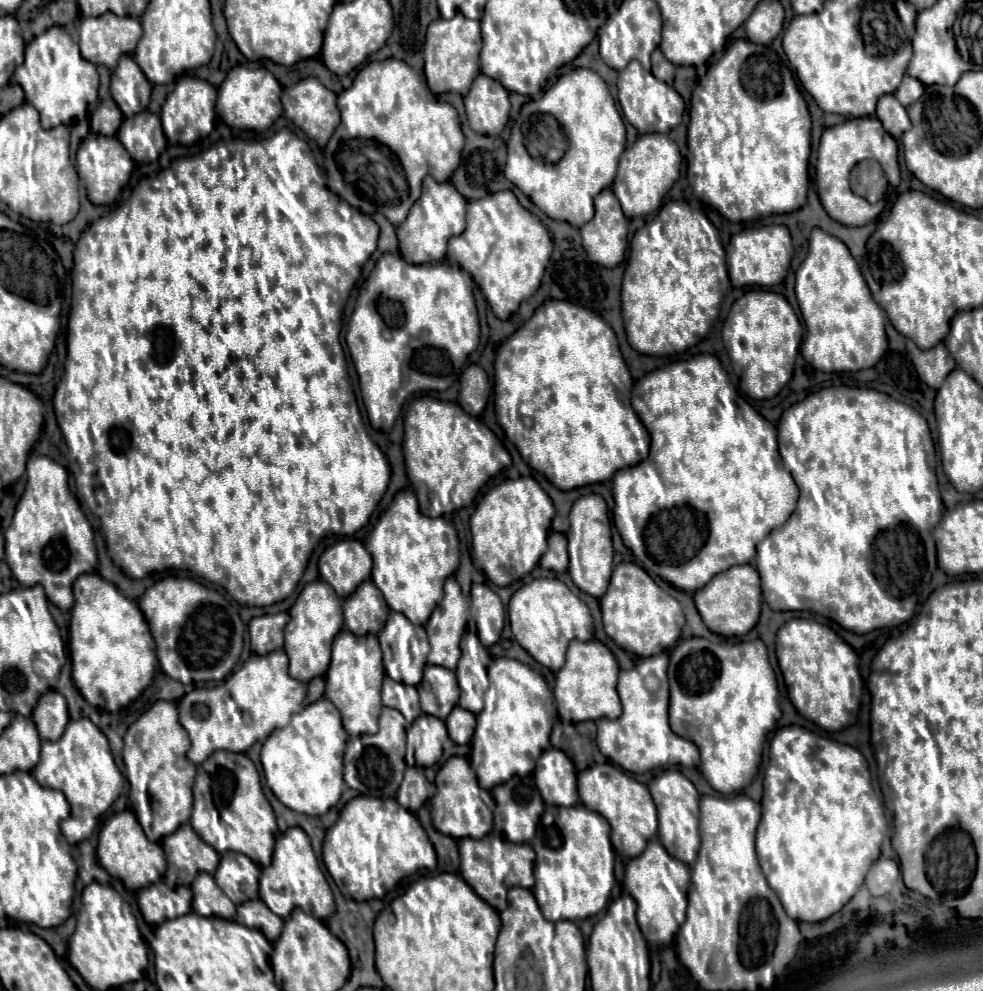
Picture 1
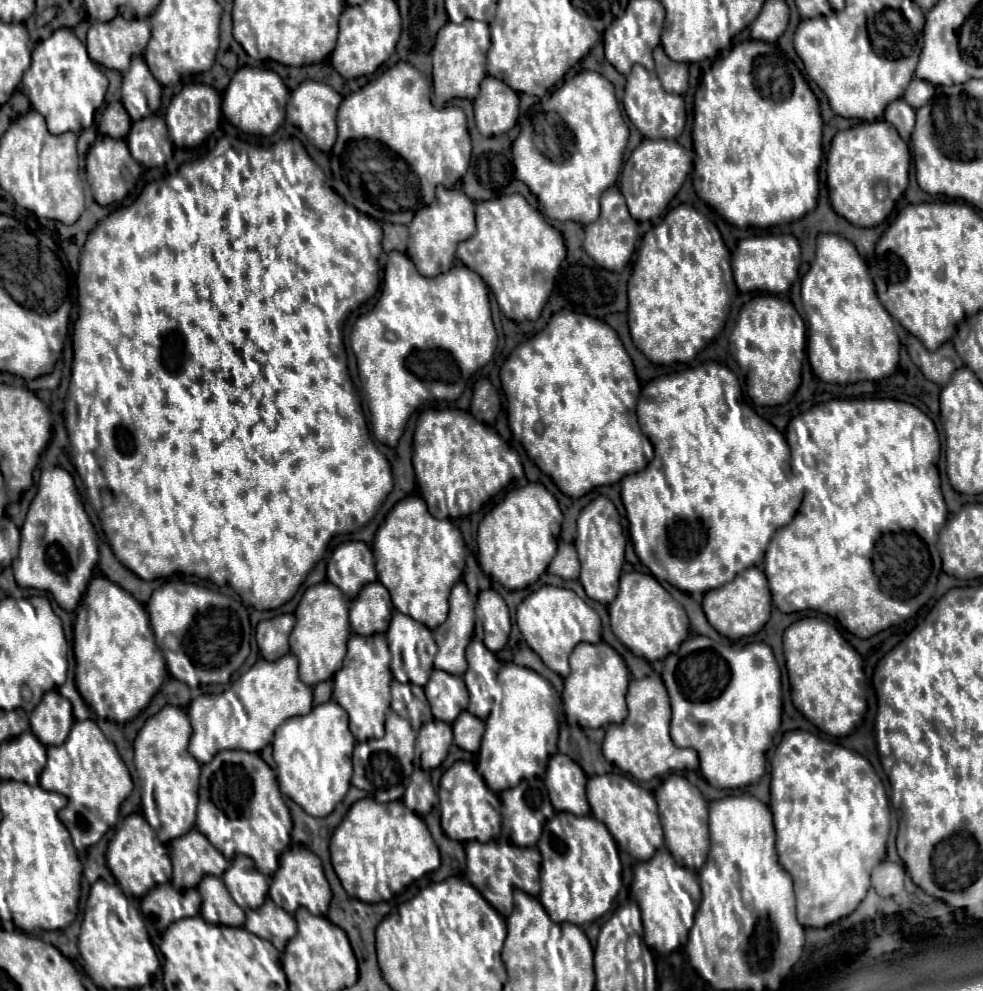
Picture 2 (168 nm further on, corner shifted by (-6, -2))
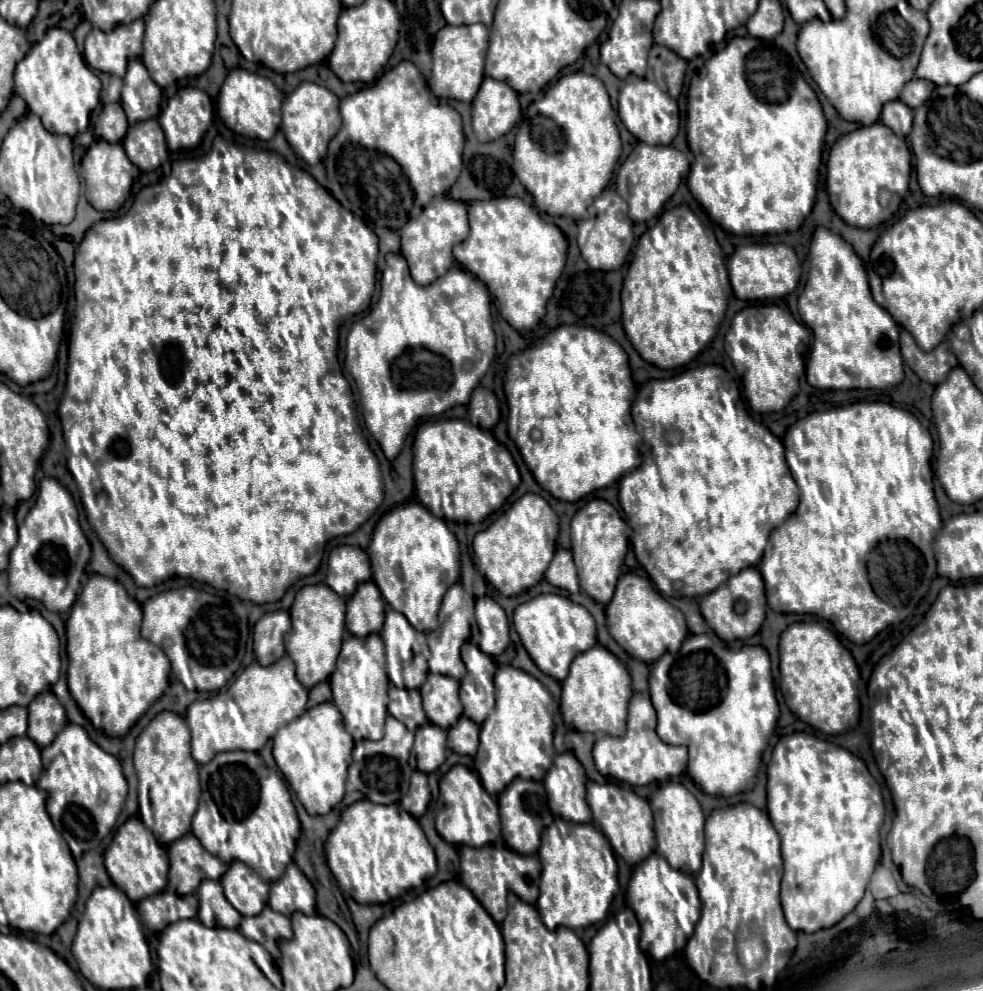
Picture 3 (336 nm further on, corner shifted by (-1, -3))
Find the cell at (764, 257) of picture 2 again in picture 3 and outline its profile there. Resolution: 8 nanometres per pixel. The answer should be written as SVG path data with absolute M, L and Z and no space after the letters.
M784 243L768 245L740 245L728 257L728 275L734 289L734 295L744 301L764 301L780 299L792 293L800 281L800 263L792 247Z

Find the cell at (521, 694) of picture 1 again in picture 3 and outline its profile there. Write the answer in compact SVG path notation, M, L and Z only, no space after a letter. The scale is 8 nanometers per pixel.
M504 665L496 671L496 707L480 729L480 749L474 757L474 770L478 771L484 789L490 795L504 791L514 777L542 781L550 763L554 761L552 745L552 715L546 709L550 701L548 689L530 673Z

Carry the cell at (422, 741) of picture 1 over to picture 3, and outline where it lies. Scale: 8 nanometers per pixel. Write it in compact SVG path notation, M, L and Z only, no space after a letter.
M434 723L418 727L414 753L418 761L418 771L434 773L446 759L446 731Z

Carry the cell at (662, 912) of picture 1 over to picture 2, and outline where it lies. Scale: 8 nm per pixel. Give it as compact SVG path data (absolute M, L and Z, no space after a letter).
M659 848L651 860L637 864L631 894L635 896L641 908L645 928L643 940L655 954L670 954L686 944L689 930L694 924L695 910L701 898L697 872L679 866L667 848Z

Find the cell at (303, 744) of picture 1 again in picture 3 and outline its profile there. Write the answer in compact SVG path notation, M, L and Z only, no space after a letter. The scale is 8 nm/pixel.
M332 701L308 709L304 715L278 729L272 753L278 769L310 815L326 815L342 801L352 755L352 737L344 729L344 719Z

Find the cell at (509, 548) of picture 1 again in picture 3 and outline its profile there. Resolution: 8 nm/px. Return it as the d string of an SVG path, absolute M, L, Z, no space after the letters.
M526 493L486 531L480 531L474 537L475 566L502 595L518 595L544 577L557 549L558 530L559 519L550 505L540 495Z

